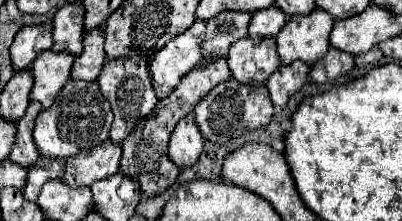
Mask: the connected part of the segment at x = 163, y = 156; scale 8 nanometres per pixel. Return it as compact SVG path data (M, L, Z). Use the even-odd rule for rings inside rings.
M219 59L203 69L193 69L189 75L185 75L185 79L181 79L181 83L175 87L175 91L161 99L157 103L157 107L153 109L151 115L147 115L137 129L121 143L123 147L123 157L121 157L121 173L125 177L131 177L135 181L139 181L141 185L141 193L145 197L157 197L163 191L167 191L179 177L179 167L173 165L167 157L167 143L169 137L175 129L175 125L179 123L179 119L183 119L185 115L189 115L193 111L193 107L219 83L227 81L229 75L229 67L225 63L225 59Z

